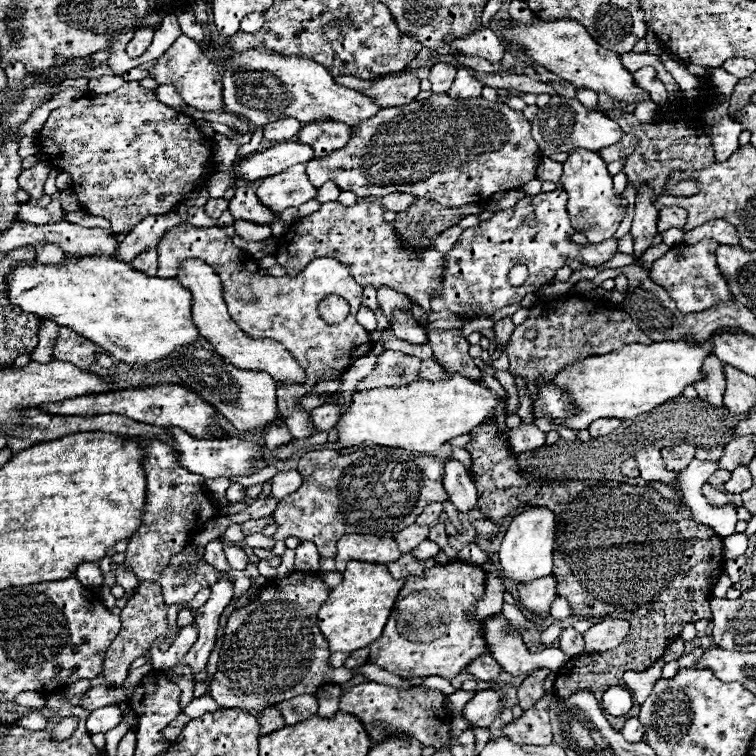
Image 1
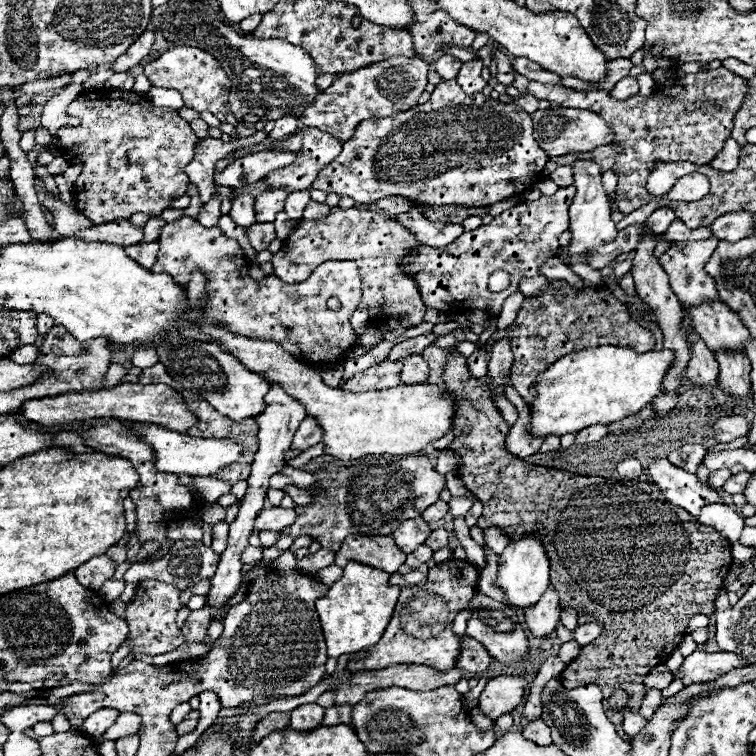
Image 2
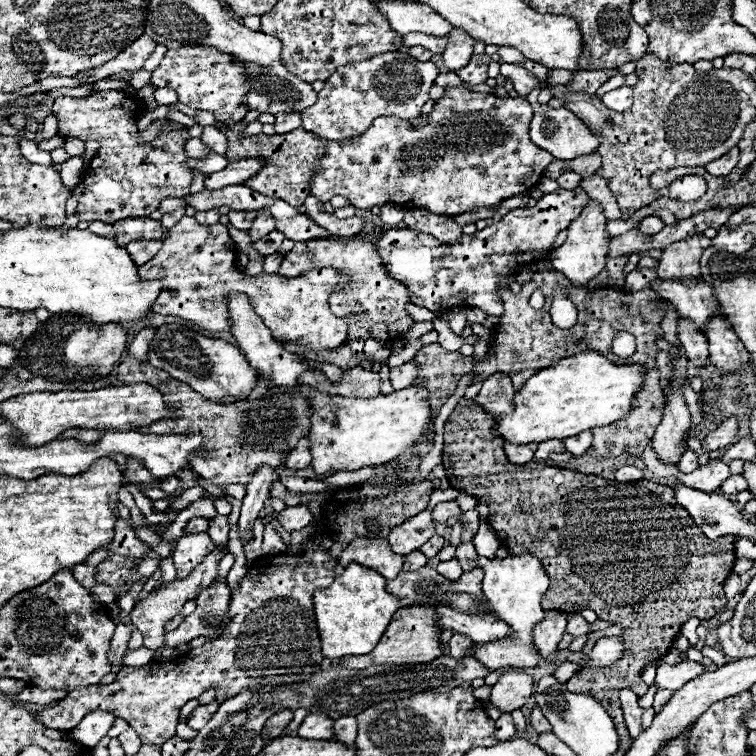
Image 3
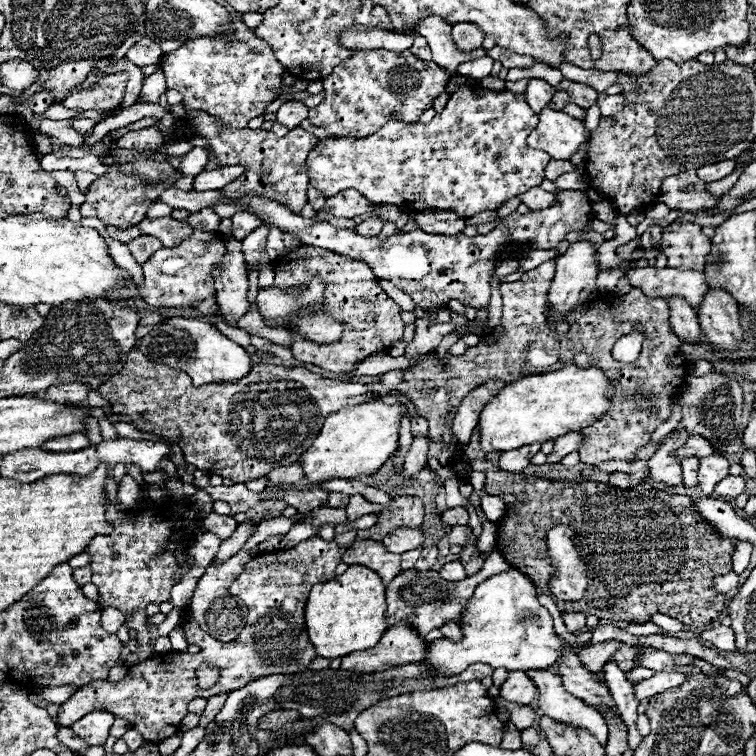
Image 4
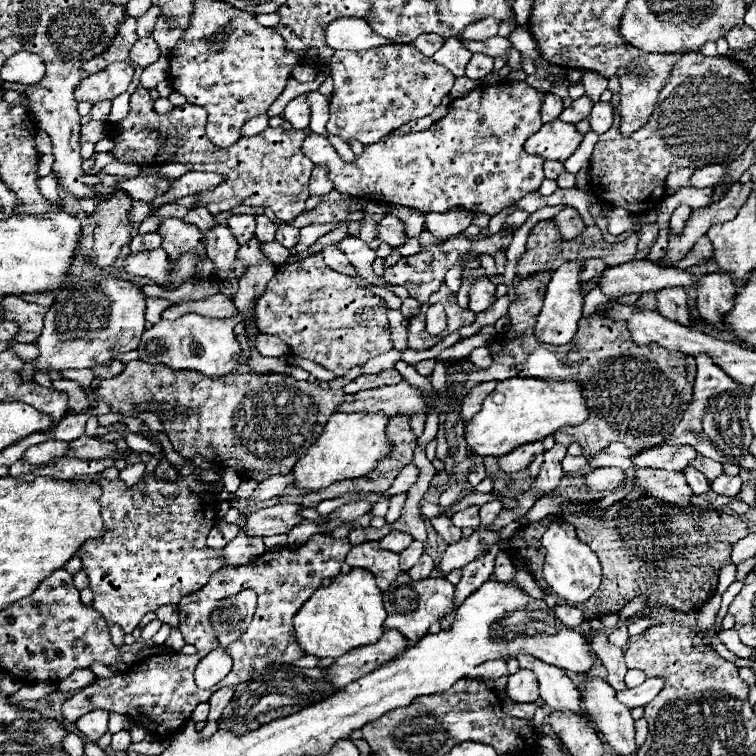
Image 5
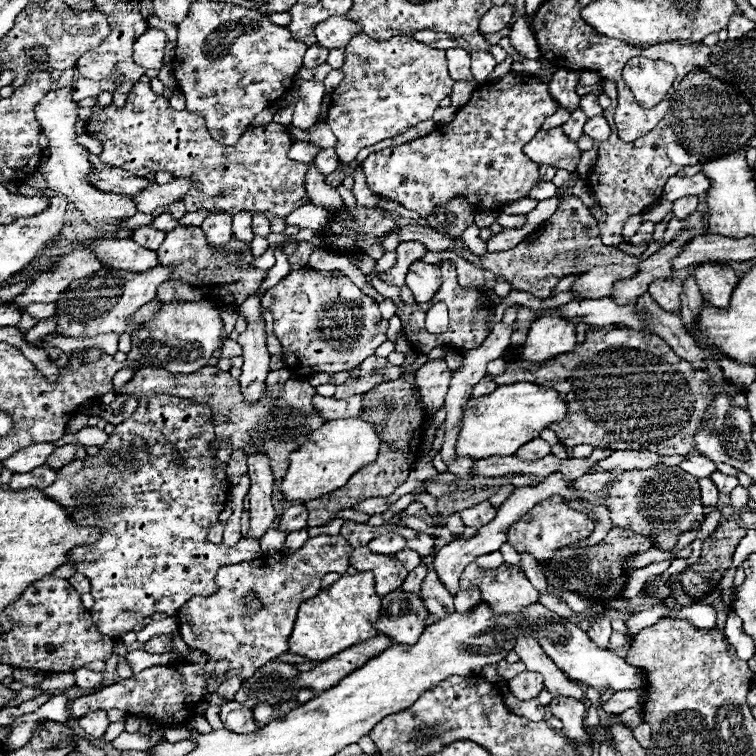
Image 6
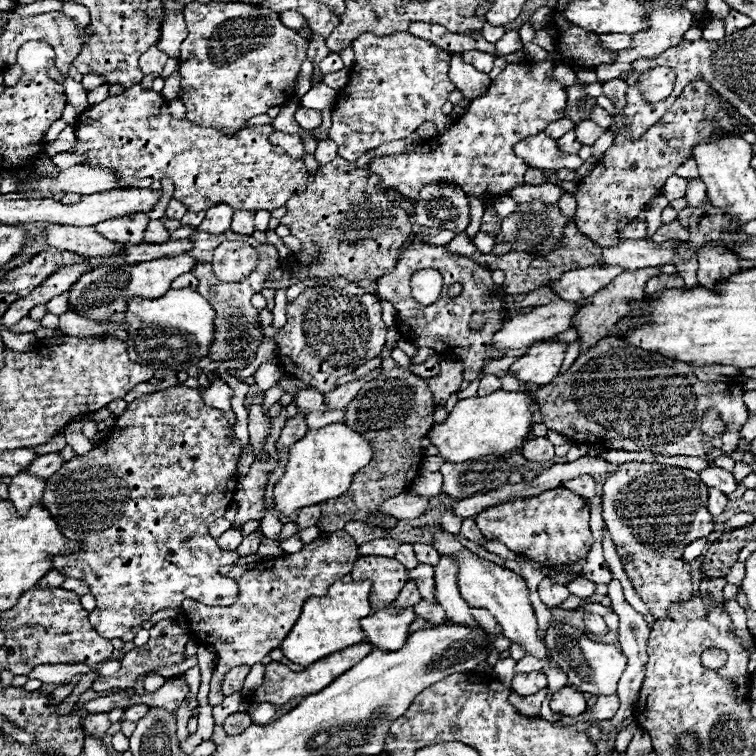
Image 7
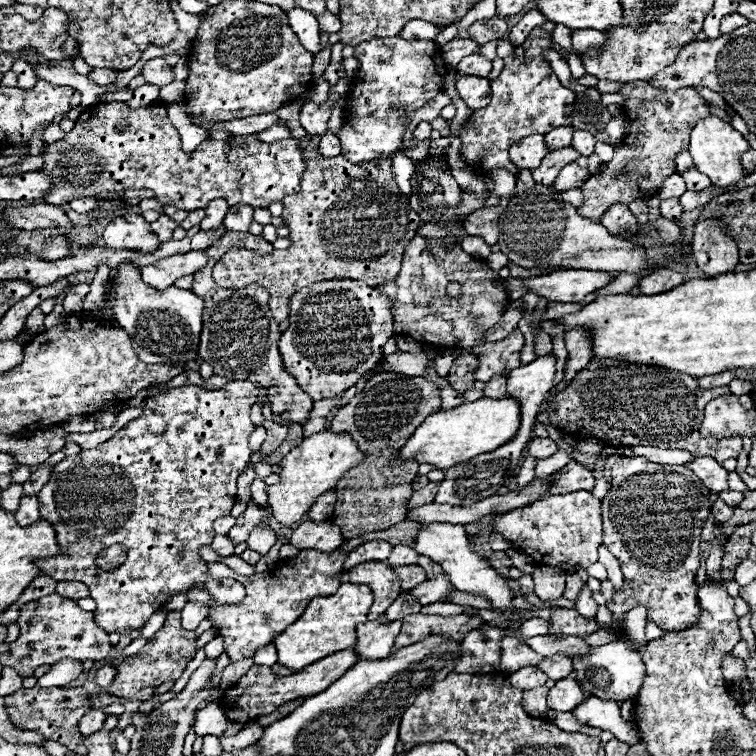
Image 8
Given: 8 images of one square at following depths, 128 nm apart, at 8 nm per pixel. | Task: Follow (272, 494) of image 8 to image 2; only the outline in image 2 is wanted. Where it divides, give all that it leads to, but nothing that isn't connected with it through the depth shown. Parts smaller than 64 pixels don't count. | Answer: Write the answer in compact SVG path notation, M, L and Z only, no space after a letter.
M200 324L200 330L212 334L218 344L234 354L248 370L264 374L272 382L280 382L280 386L306 408L308 418L314 418L324 430L324 454L338 460L350 462L374 454L412 454L426 448L436 438L442 438L452 426L452 414L456 410L456 404L450 396L440 396L438 388L432 384L400 384L388 390L354 394L326 386L318 370L300 364L294 356L286 354L270 340L244 338L220 326Z

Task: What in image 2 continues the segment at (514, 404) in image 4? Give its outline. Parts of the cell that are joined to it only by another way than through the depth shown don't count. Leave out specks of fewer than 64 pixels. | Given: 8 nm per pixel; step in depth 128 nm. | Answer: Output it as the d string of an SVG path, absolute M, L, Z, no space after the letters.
M616 346L586 348L560 358L534 380L536 398L530 402L528 434L536 438L576 434L588 426L612 424L640 412L662 392L662 378L672 360L670 350L636 354L630 348Z

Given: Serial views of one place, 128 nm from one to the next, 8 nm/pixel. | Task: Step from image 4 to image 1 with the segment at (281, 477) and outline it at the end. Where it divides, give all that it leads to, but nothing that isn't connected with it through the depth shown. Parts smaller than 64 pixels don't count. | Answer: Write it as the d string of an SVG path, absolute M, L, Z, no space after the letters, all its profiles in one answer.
M340 402L322 404L320 408L312 410L312 412L310 412L310 416L312 416L310 420L312 420L314 426L318 426L316 432L328 432L328 430L332 430L332 428L336 426L342 410L344 410L344 404L340 404Z

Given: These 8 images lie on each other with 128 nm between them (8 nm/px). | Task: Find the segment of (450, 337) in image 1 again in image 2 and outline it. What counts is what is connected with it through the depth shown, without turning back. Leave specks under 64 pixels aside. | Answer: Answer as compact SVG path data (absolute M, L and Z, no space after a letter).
M454 350L444 370L446 390L458 404L452 420L454 440L448 444L448 450L460 456L456 474L484 506L478 524L482 528L496 526L510 540L538 534L550 560L550 584L560 596L560 606L588 612L604 624L610 636L614 636L614 640L608 640L610 648L598 648L598 664L578 664L578 658L568 664L560 674L562 684L568 690L596 684L604 694L612 694L624 688L620 686L620 680L644 680L644 676L654 666L666 662L672 650L682 642L688 620L694 614L714 614L714 600L732 566L730 542L710 526L700 526L696 518L686 510L680 510L680 506L672 506L654 482L598 476L588 478L528 464L512 456L504 448L506 430L510 430L510 426L496 410L490 390L486 386L478 388L476 382L478 380L468 374L466 358Z

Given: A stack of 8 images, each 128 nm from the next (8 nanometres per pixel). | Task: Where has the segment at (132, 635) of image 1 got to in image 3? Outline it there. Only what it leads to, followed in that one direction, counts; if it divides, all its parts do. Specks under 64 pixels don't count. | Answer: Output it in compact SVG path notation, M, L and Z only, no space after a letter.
M228 544L216 546L214 552L208 554L208 556L204 558L204 562L200 562L200 566L196 566L196 570L192 570L192 574L190 574L188 578L184 578L184 580L174 580L170 586L162 586L154 596L146 596L146 598L130 612L130 618L132 618L134 626L136 626L136 628L142 632L142 636L144 636L144 646L146 646L146 648L158 650L158 648L164 646L164 644L162 644L162 642L164 642L164 634L166 634L166 632L164 632L164 624L166 624L170 618L174 618L174 616L182 610L184 602L194 600L196 594L198 594L200 590L204 590L204 586L210 586L210 584L212 584L214 576L218 574L218 562L224 558L224 554L228 554Z

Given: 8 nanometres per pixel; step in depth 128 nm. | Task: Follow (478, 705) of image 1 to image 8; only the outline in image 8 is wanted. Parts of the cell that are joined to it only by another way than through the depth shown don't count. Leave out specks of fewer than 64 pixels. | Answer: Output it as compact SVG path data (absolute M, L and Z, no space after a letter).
M524 666L518 672L510 674L510 682L518 690L532 690L532 688L544 686L546 680L548 680L548 676L542 670L534 668L534 666Z

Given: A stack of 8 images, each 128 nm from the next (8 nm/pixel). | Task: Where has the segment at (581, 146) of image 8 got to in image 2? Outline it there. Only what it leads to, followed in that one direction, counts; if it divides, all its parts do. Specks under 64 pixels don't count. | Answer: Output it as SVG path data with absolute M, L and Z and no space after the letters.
M626 76L620 82L616 82L616 86L608 94L614 100L628 100L630 96L636 96L638 94L638 82L636 82L636 78Z

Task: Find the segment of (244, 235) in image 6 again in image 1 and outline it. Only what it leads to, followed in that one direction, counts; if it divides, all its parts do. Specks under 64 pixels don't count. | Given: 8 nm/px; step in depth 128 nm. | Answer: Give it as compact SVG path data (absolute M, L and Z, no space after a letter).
M236 188L236 196L230 200L230 214L234 220L246 220L246 222L268 222L272 224L276 220L276 214L272 214L266 206L260 204L256 198L256 192L252 188Z

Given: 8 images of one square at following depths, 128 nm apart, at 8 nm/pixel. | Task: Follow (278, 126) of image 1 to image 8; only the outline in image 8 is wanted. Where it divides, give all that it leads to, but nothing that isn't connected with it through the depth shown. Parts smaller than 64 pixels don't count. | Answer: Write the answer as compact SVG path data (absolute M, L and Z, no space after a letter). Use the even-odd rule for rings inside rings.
M326 10L324 14L318 16L318 22L320 22L320 28L322 28L322 34L324 32L338 32L340 30L340 20L336 14L332 14L330 10ZM329 99L320 106L311 100L304 104L299 118L302 122L302 128L310 136L322 136L327 131L327 119L331 116L333 106L334 102Z

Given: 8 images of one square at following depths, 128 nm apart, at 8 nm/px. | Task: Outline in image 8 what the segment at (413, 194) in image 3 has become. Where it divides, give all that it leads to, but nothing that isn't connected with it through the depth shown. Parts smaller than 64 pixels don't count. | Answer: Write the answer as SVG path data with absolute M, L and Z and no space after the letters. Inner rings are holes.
M536 26L524 44L516 46L510 56L504 58L502 74L490 82L492 102L486 108L474 110L466 122L462 140L462 160L474 174L506 168L516 176L520 171L508 158L508 148L530 134L548 134L558 126L572 126L572 106L576 92L564 88L556 78L550 62L544 58L546 50L552 50L552 34L542 26ZM274 124L274 126L270 126L270 128L262 130L262 132L258 132L256 138L260 138L260 142L278 142L278 140L290 138L290 132L288 132L288 128Z

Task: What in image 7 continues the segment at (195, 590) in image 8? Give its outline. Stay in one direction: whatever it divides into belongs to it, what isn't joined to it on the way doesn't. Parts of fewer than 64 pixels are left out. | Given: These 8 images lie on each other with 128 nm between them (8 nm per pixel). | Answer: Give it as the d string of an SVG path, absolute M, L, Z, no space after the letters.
M342 530L330 534L328 540L314 540L304 544L296 554L262 560L254 570L244 570L240 566L220 568L224 576L234 578L240 586L240 596L234 606L204 606L192 598L186 598L182 602L182 610L188 628L192 630L190 634L194 634L200 644L210 644L218 654L218 664L210 682L210 706L218 706L224 700L220 690L222 676L234 666L254 666L256 662L262 662L288 636L302 612L304 602L310 596L326 596L328 588L336 580L350 574L356 560L358 546Z

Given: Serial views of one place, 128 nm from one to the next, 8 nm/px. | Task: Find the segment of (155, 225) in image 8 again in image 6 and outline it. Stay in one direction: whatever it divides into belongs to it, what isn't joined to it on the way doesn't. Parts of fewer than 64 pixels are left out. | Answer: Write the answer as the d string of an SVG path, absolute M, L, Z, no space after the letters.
M140 226L132 234L132 240L148 250L158 250L158 246L164 242L164 238L166 238L166 234L162 230L156 230L154 226Z

